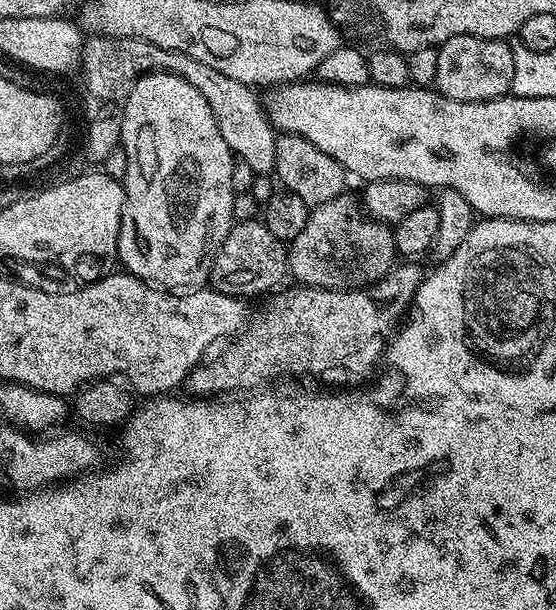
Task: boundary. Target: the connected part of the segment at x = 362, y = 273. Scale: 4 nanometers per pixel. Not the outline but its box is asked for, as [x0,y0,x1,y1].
[288,192,398,290]

